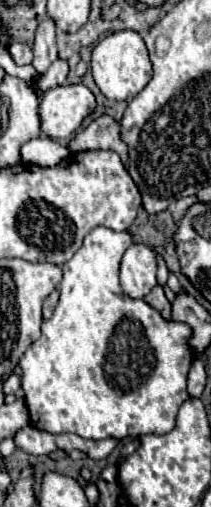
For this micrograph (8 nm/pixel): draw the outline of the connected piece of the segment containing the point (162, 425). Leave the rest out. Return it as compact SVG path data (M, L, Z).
M94 228L86 238L82 248L72 256L72 260L68 260L62 270L64 270L64 278L60 282L60 302L52 314L50 320L42 322L42 336L32 342L32 346L28 346L28 350L24 352L22 360L20 360L20 368L22 368L22 390L24 390L24 400L26 400L26 408L28 408L28 416L30 416L30 426L50 432L50 434L64 434L64 432L72 432L78 434L82 438L90 438L90 440L102 440L102 438L140 438L140 434L168 434L168 430L172 430L176 414L180 404L188 398L186 392L186 376L190 370L190 364L194 360L194 352L188 344L188 338L192 334L192 328L182 324L182 322L172 322L172 320L164 320L152 306L148 306L144 300L134 300L124 296L120 282L118 282L118 266L120 260L126 252L126 248L132 244L132 238L128 232L114 232L110 228Z

